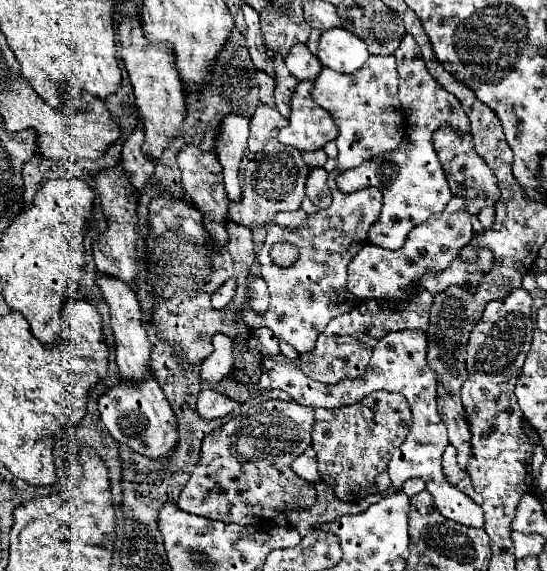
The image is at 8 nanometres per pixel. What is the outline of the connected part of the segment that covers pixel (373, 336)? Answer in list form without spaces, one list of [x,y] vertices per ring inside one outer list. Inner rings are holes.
[[[420,293],[402,313],[388,313],[388,309],[380,309],[374,301],[362,303],[362,307],[356,307],[350,313],[344,313],[328,323],[326,331],[316,341],[318,349],[314,349],[314,353],[300,355],[300,369],[306,373],[306,377],[326,385],[334,385],[344,377],[346,379],[362,377],[366,371],[366,363],[372,357],[374,345],[386,333],[402,329],[424,329],[424,331],[428,329],[428,315],[432,301],[434,297],[430,293]]]

